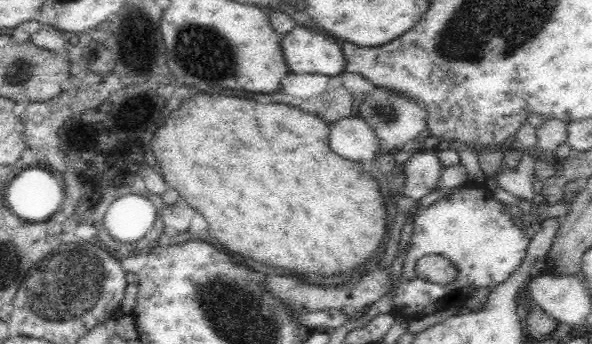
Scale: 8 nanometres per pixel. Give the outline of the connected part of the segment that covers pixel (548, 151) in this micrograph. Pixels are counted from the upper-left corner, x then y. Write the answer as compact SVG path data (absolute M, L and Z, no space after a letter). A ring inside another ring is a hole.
M542 117L541 124L535 130L537 136L536 147L533 148L534 154L542 160L551 160L554 155L556 147L559 144L564 144L567 142L567 124L556 117Z

